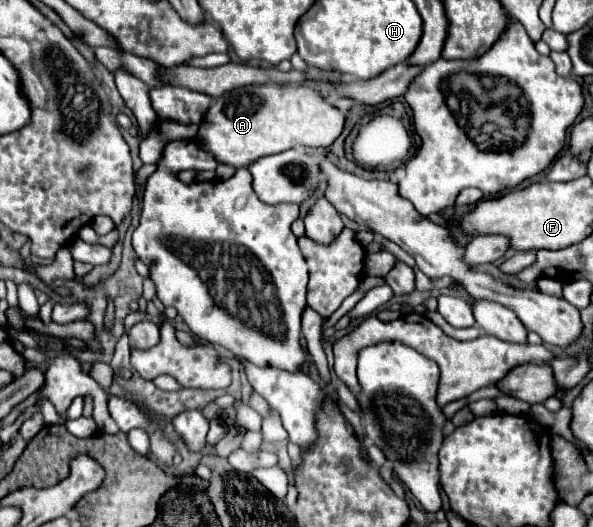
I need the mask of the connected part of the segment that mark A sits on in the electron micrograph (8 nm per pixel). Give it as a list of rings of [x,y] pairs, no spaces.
[[[247,85],[239,87],[235,91],[229,91],[215,99],[215,103],[209,107],[207,117],[203,119],[199,127],[199,143],[205,151],[211,151],[219,163],[227,163],[233,167],[247,167],[255,159],[287,151],[295,145],[303,147],[329,147],[343,131],[345,125],[345,113],[341,113],[337,107],[333,107],[323,95],[311,87],[301,85]]]

